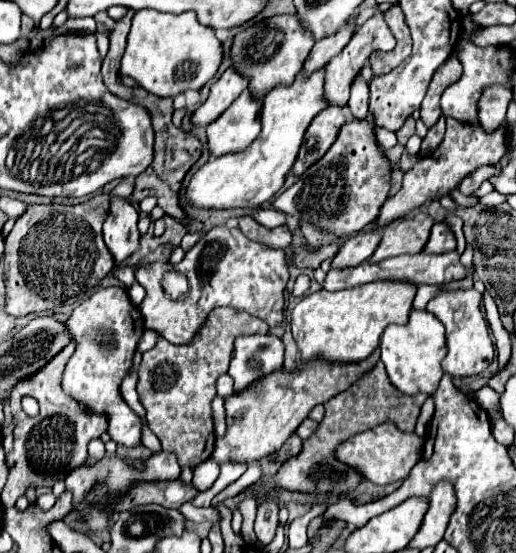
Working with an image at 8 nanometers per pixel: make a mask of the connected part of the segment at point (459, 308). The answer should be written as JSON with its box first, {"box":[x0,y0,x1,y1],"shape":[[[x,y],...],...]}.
{"box":[426,289,494,379],"shape":[[[464,289],[464,291],[440,293],[426,307],[446,327],[448,355],[442,359],[442,369],[444,369],[444,373],[448,373],[452,377],[464,379],[464,377],[480,375],[494,361],[494,343],[490,339],[488,323],[484,321],[484,315],[480,311],[480,301],[482,301],[482,295],[476,289]]]}

